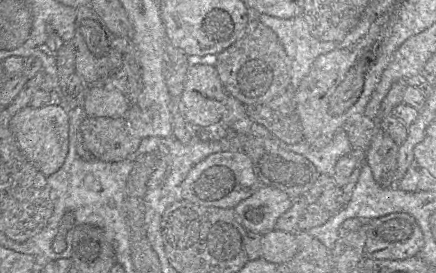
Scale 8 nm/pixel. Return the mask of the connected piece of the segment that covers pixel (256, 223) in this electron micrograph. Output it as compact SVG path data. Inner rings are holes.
M261 185L251 196L234 207L237 220L247 230L265 234L275 229L278 218L293 205L283 191Z

